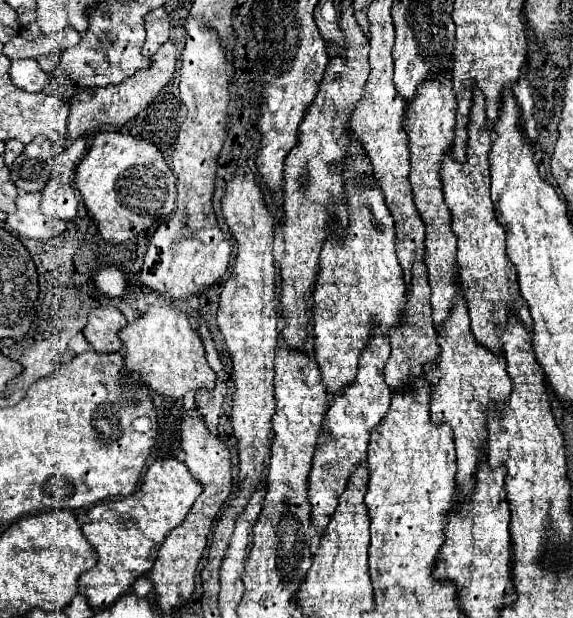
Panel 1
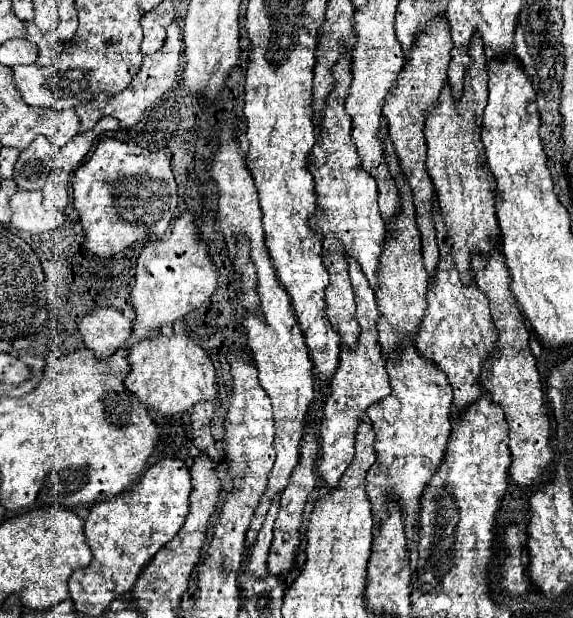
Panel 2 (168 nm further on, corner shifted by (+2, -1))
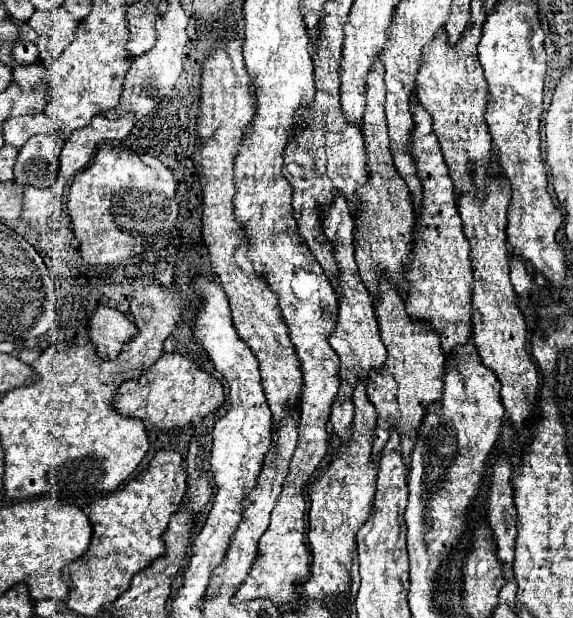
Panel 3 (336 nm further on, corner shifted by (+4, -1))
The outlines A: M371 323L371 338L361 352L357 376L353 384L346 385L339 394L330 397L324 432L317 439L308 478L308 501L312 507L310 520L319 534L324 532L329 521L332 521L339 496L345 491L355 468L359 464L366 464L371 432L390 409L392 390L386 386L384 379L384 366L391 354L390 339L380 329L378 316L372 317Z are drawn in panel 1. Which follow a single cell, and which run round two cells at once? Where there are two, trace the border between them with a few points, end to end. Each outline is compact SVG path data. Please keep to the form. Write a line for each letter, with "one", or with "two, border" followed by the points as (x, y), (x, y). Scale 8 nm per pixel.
A: one

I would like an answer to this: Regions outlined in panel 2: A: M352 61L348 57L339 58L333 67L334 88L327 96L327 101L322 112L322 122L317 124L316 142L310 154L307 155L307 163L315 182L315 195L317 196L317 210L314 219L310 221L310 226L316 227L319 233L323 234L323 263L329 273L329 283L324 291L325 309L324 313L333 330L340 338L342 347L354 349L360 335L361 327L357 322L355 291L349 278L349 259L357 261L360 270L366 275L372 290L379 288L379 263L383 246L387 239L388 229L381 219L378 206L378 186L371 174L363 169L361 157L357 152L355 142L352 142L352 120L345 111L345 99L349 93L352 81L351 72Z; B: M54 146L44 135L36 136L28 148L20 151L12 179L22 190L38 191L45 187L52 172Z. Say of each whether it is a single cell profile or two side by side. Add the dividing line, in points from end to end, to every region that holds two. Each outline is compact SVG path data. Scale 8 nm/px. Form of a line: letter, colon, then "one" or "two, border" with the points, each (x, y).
A: one
B: one

